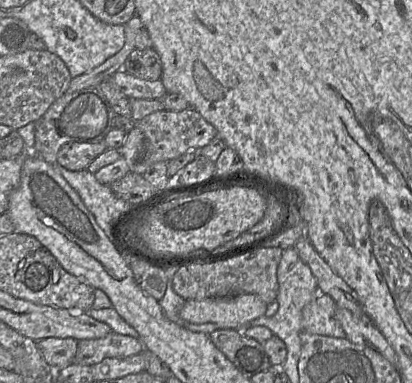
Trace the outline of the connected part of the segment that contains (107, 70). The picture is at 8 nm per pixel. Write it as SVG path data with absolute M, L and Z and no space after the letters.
M130 28L125 29L125 44L115 55L108 58L103 64L71 79L66 92L75 92L89 87L97 87L101 82L121 70L124 62L135 49L134 32Z

